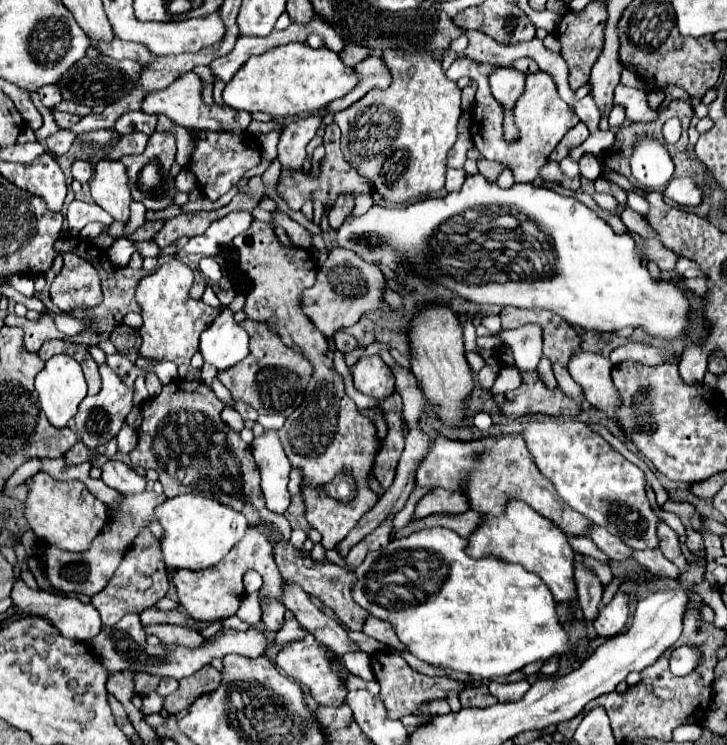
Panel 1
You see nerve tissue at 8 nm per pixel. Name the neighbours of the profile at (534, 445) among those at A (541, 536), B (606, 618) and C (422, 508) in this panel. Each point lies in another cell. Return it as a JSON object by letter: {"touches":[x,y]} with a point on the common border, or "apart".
{"A":"apart","B":"apart","C":"apart"}

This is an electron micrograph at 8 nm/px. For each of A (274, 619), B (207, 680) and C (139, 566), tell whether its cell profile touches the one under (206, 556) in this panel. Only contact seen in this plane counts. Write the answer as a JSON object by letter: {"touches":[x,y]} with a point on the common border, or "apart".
{"A":"apart","B":"apart","C":{"touches":[162,558]}}

